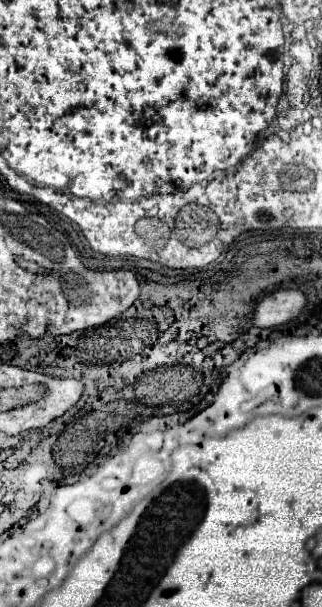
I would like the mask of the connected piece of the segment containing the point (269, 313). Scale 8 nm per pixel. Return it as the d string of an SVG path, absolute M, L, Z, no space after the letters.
M277 289L265 295L253 313L253 325L259 329L289 323L299 317L305 307L305 295L299 289Z

